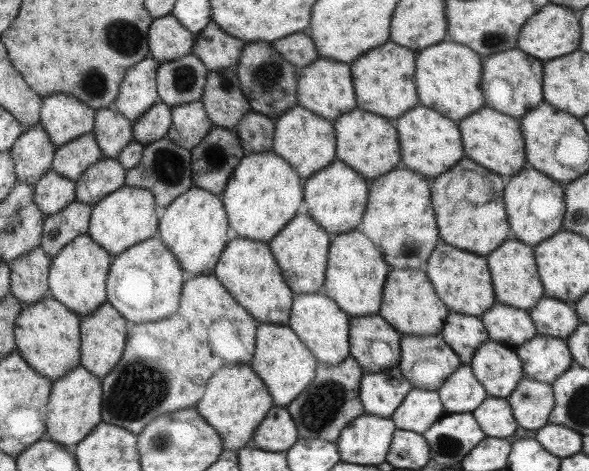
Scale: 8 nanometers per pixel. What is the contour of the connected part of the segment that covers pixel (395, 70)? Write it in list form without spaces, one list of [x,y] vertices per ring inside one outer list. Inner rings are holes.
[[[387,42],[379,48],[367,50],[363,56],[351,62],[351,78],[356,98],[357,108],[385,116],[390,121],[395,121],[405,110],[413,108],[417,104],[417,94],[413,86],[413,68],[415,64],[415,52],[395,46],[393,42]]]

